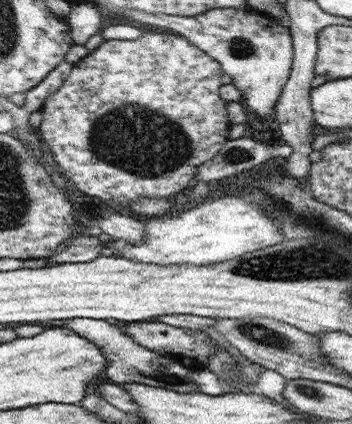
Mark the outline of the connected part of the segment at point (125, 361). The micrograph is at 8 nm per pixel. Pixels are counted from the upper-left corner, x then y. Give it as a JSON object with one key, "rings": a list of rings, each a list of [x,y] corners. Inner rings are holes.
{"rings":[[[75,317],[68,319],[64,324],[74,333],[88,339],[94,343],[100,351],[104,351],[104,357],[108,361],[108,366],[104,368],[105,380],[115,382],[118,385],[122,383],[140,383],[157,388],[172,389],[178,393],[198,392],[194,381],[190,379],[190,367],[180,364],[172,357],[166,357],[160,353],[154,353],[150,349],[144,349],[144,346],[136,343],[130,335],[124,332],[122,327],[110,325],[105,319],[92,319],[88,317]]]}

